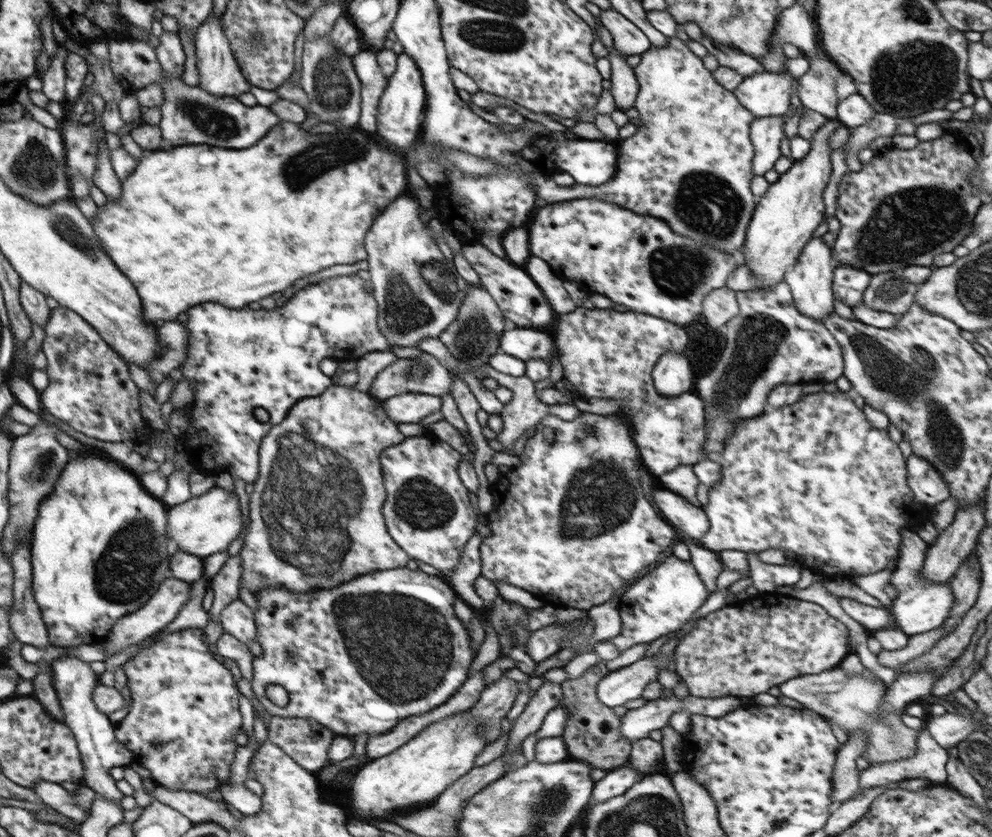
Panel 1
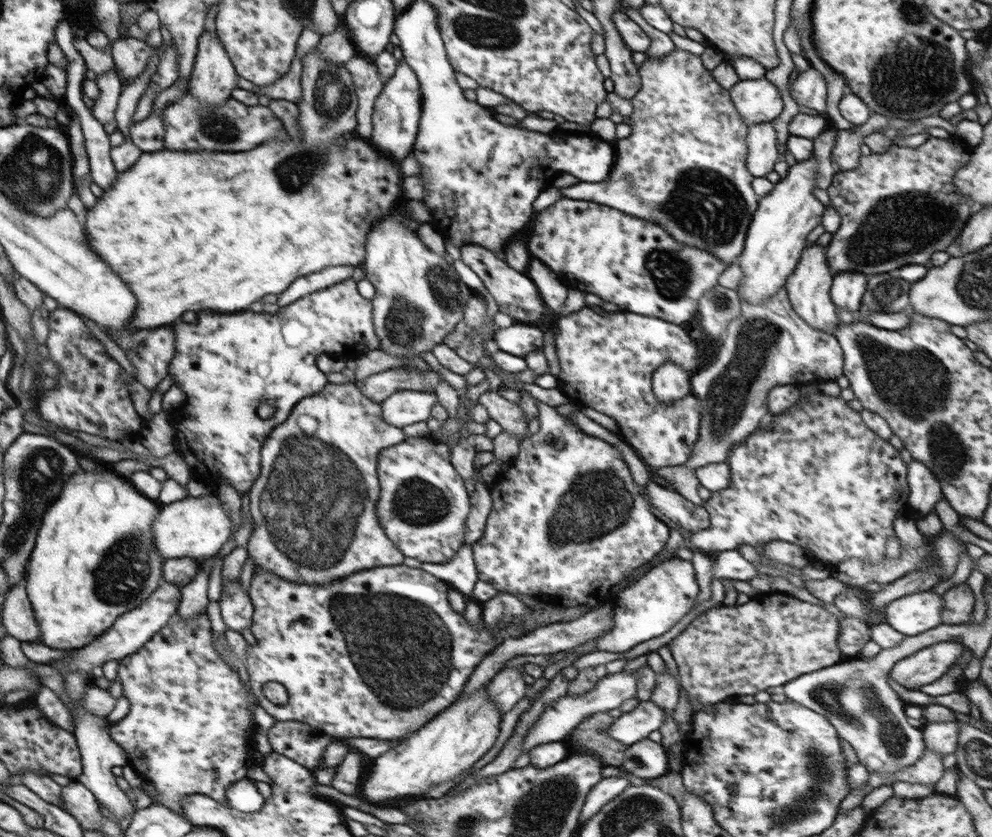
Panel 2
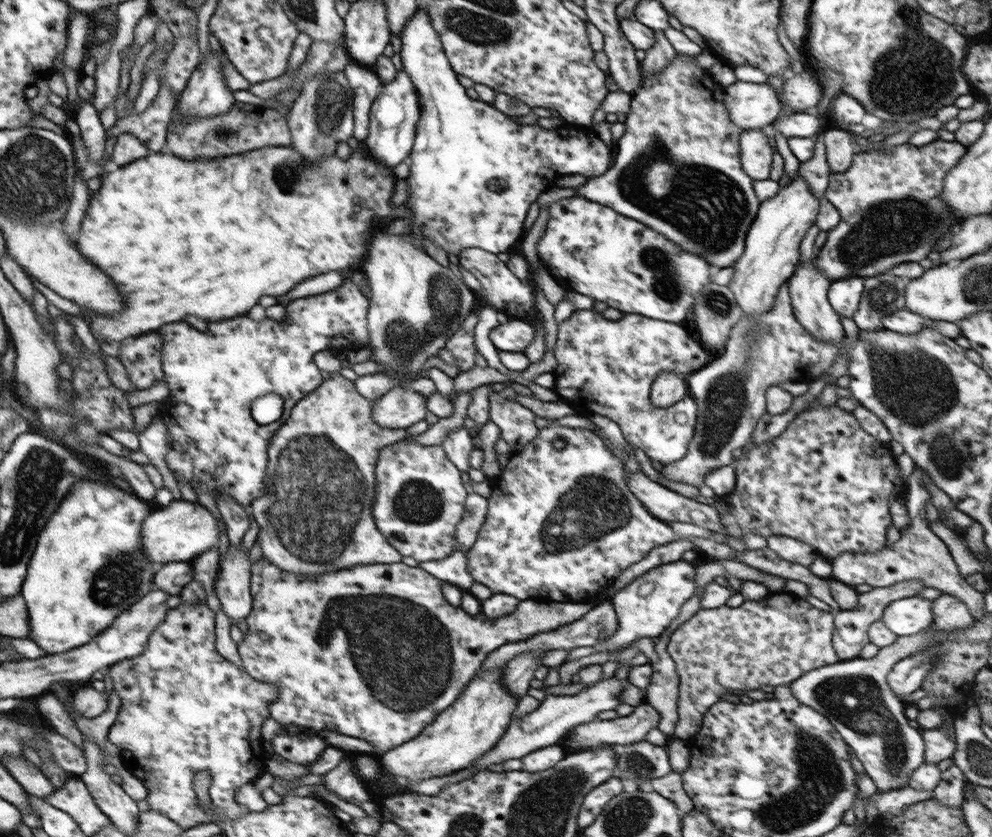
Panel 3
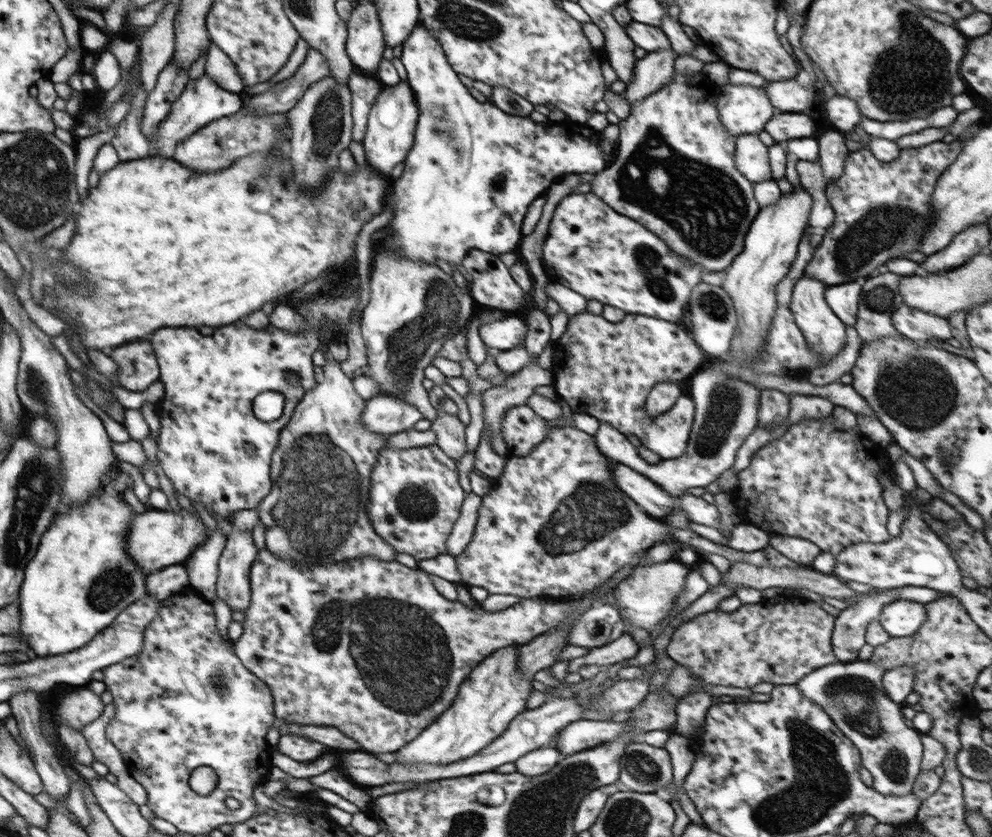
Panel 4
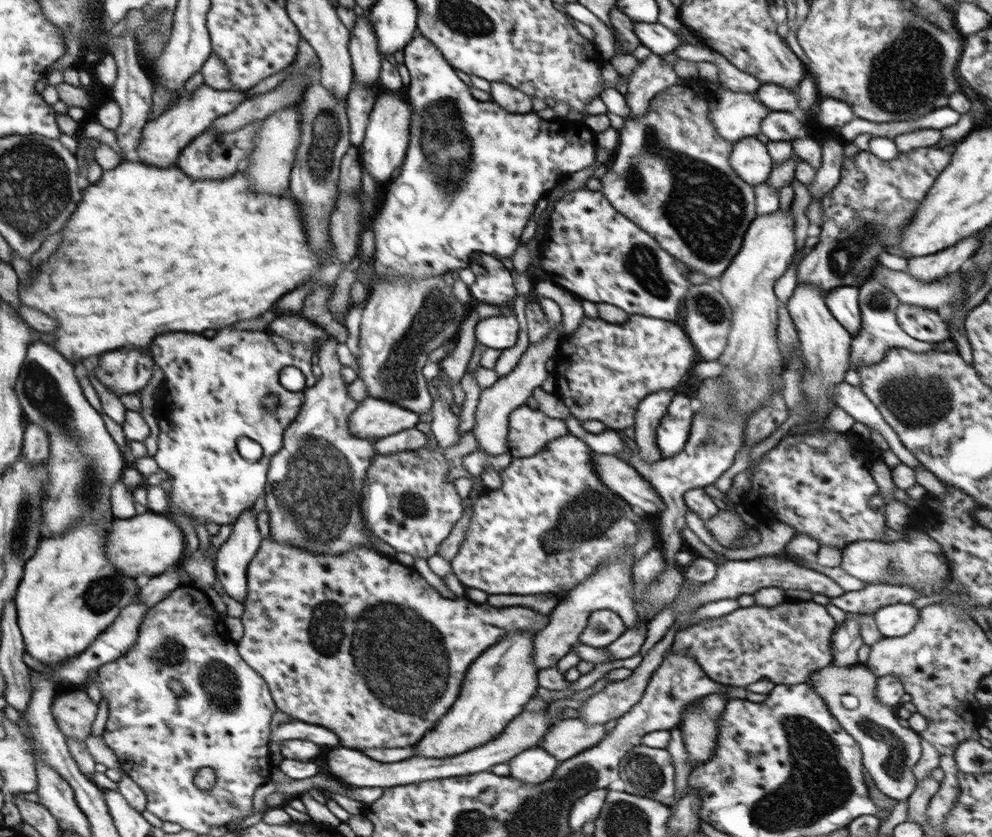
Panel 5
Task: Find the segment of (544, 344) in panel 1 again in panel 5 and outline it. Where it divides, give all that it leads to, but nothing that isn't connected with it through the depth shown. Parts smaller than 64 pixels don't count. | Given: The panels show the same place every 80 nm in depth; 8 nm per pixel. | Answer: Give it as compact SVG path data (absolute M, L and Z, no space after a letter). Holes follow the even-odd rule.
M492 316L478 321L475 326L475 337L485 348L504 350L514 346L518 340L518 321L516 316Z

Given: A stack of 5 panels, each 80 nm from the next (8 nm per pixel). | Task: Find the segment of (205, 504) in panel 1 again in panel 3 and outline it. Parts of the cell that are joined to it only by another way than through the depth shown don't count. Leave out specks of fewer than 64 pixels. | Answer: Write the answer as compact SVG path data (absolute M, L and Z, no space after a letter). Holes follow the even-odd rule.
M174 500L166 507L157 507L157 511L145 518L141 528L141 549L148 560L160 567L168 562L191 561L200 553L218 547L219 536L218 521L204 506Z

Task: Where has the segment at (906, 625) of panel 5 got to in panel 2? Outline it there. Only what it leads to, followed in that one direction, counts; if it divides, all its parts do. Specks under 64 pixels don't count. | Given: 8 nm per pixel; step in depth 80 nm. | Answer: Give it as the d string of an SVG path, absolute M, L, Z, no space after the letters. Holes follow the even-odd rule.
M929 589L895 599L882 612L894 630L912 637L940 625L943 610L944 596Z

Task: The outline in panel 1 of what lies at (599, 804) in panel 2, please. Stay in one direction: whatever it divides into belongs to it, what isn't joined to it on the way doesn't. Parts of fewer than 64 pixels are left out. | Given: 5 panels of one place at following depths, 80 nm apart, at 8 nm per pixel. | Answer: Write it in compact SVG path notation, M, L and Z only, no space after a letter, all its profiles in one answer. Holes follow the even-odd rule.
M629 763L608 771L601 780L594 783L586 809L624 794L633 784L637 783L636 780L640 780L640 777L643 778L643 775Z

